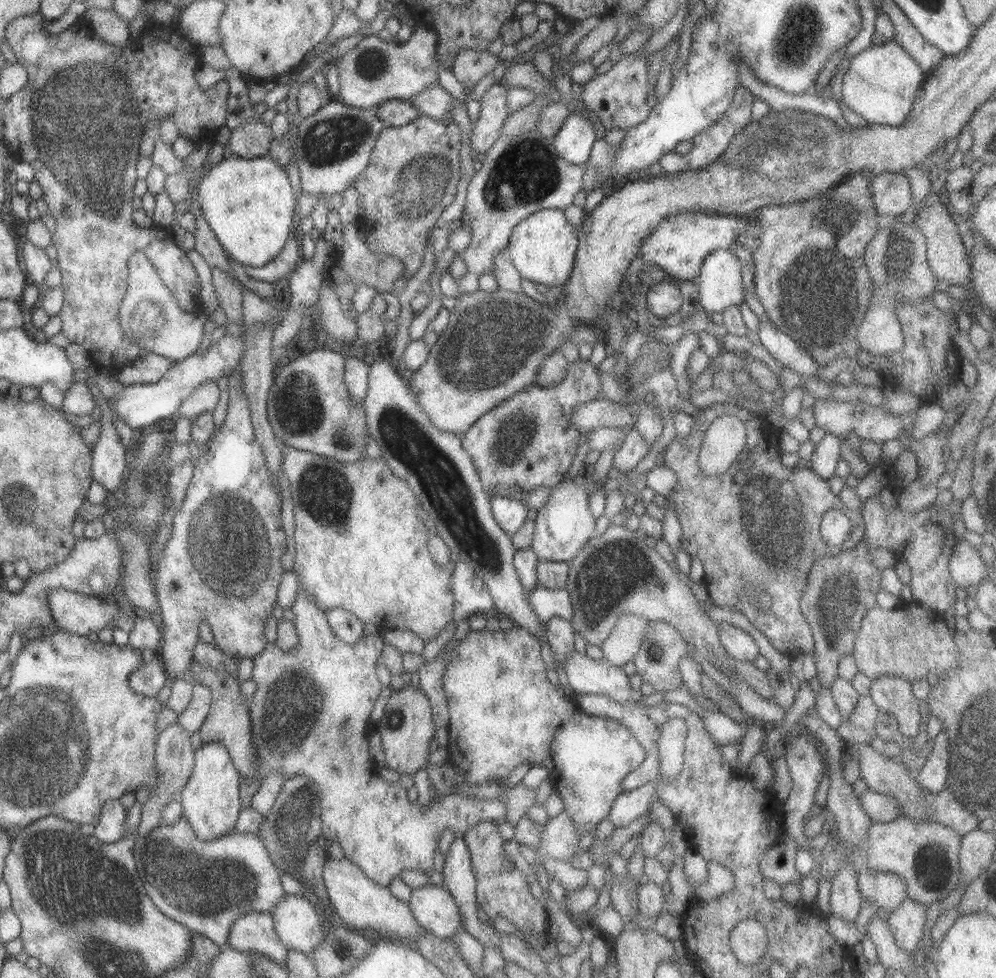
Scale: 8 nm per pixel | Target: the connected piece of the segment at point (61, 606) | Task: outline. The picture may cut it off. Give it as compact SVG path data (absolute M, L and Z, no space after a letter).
M61 588L49 590L46 593L46 606L47 609L49 609L49 612L51 612L51 618L53 618L55 627L59 627L60 629L67 631L69 634L79 634L80 637L94 635L97 631L99 631L99 629L107 625L111 625L112 622L113 628L115 628L114 619L117 619L118 612L120 611L119 606L110 606L106 603L101 604L101 602L99 602L98 596L89 597L77 592L62 590Z

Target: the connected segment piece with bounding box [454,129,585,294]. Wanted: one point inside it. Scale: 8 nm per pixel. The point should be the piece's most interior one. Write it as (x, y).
(519, 175)

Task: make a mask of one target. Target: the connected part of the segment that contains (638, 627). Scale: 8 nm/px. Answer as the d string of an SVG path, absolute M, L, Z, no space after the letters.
M629 613L619 615L601 643L602 658L608 660L609 665L623 667L639 650L641 638L648 632L649 626L643 617L636 618Z

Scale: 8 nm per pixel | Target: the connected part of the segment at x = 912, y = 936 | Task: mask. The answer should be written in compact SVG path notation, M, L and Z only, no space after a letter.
M905 897L888 913L886 923L897 948L908 953L916 950L923 935L925 911L921 903Z

